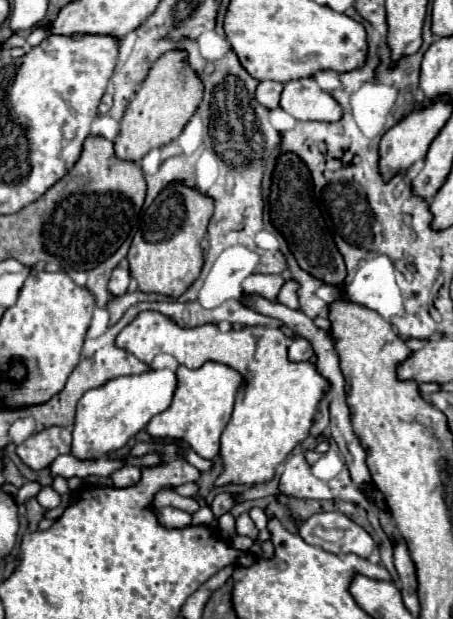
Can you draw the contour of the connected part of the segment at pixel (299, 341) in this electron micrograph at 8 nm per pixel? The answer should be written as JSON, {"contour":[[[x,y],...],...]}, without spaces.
{"contour":[[[297,337],[289,345],[289,359],[291,361],[309,361],[313,355],[315,355],[315,351],[305,337]]]}

